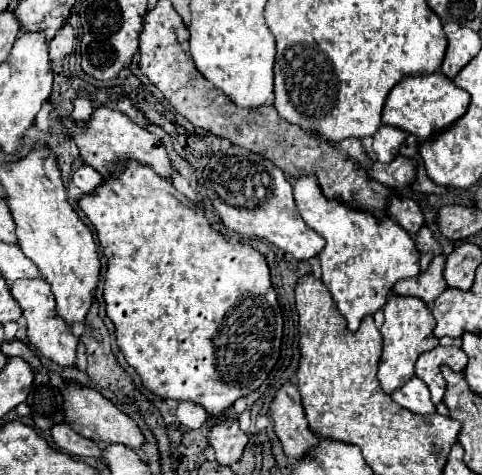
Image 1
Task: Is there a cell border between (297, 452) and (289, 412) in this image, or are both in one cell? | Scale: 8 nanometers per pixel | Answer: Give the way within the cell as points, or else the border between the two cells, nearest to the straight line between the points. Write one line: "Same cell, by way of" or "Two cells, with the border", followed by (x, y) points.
Same cell, by way of (299, 443), (293, 433), (294, 421)

